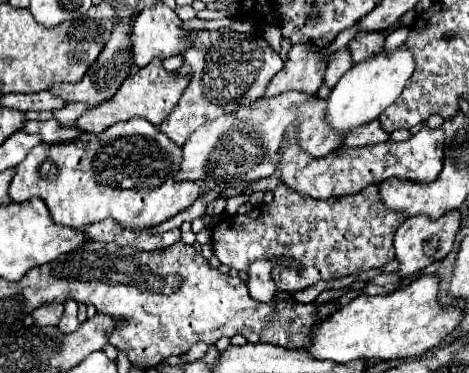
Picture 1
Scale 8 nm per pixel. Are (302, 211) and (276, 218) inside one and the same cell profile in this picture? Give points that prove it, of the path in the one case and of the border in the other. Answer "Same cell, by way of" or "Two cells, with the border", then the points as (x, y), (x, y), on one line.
Same cell, by way of (289, 215)

